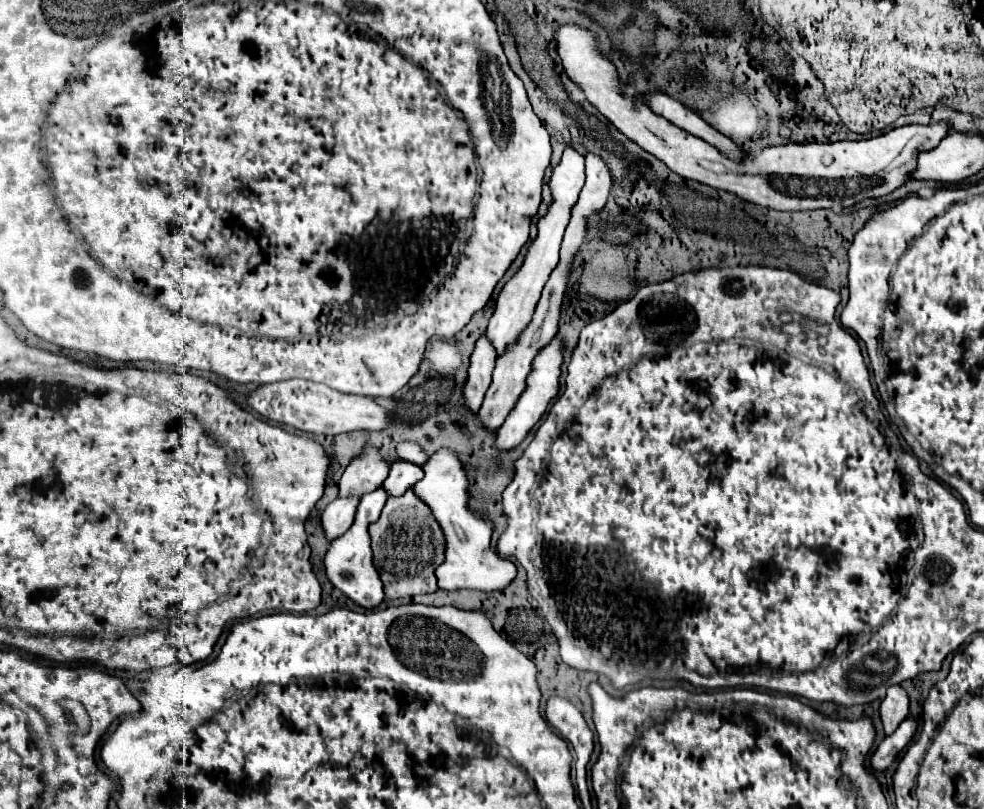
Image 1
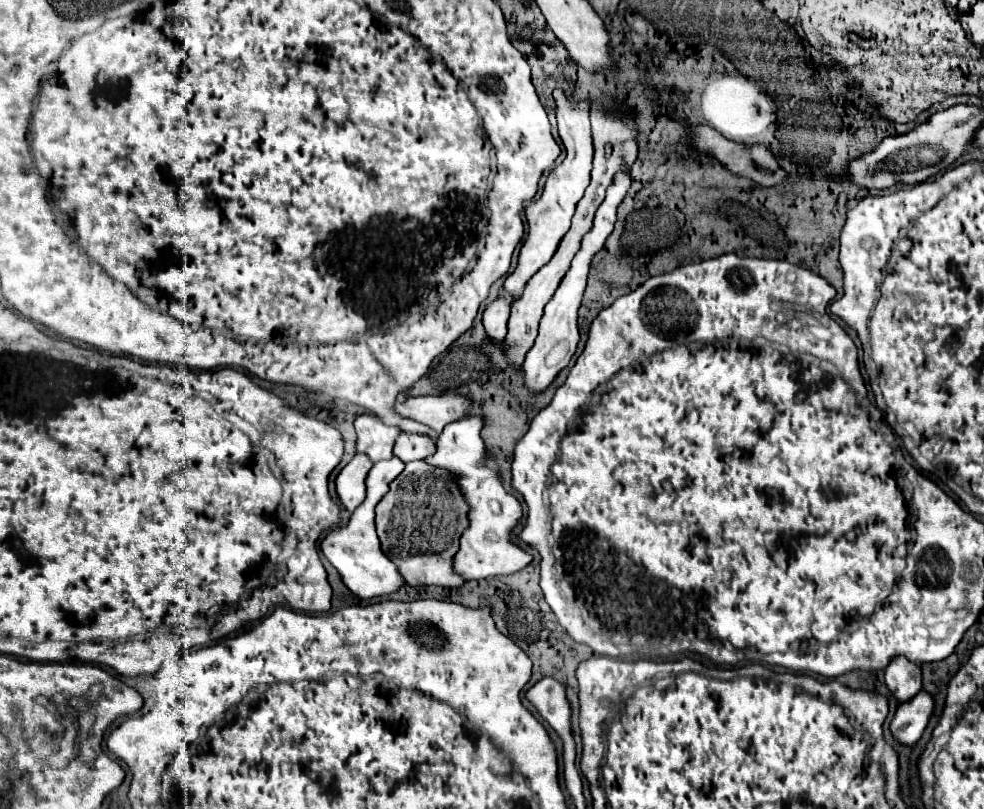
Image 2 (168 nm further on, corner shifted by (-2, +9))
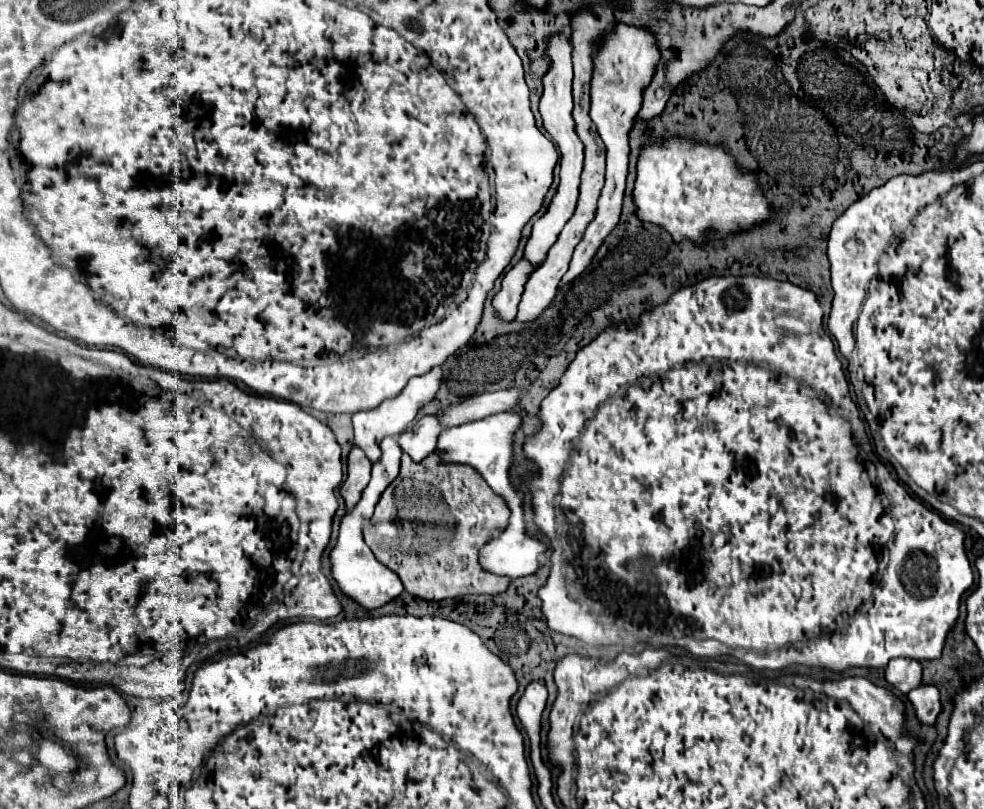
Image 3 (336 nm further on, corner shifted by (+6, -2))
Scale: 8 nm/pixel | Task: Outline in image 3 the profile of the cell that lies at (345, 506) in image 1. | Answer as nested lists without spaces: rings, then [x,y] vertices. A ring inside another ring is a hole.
[[[353,445],[347,457],[347,479],[341,487],[341,495],[347,503],[347,509],[351,509],[359,501],[361,491],[369,483],[369,477],[371,477],[371,461],[357,445]]]

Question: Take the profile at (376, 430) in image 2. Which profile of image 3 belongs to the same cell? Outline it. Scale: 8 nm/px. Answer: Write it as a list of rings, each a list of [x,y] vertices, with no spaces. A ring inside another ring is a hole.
[[[433,367],[431,371],[413,377],[413,379],[407,383],[407,387],[405,387],[395,399],[387,399],[387,401],[383,401],[383,403],[381,403],[379,407],[375,407],[375,409],[355,413],[355,415],[353,415],[355,445],[359,445],[371,461],[377,461],[377,459],[381,457],[381,449],[379,449],[381,439],[383,439],[383,437],[395,437],[395,435],[403,433],[405,427],[415,419],[417,411],[419,411],[423,405],[427,405],[427,403],[431,403],[431,401],[435,399],[435,393],[439,391],[441,381],[443,381],[443,369],[441,369],[441,367]]]

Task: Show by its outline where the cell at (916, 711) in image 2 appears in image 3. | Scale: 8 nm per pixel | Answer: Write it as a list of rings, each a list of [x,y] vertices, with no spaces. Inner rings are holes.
[[[921,685],[917,689],[913,689],[907,699],[913,703],[917,717],[921,723],[925,725],[935,725],[935,719],[941,711],[941,703],[939,703],[939,689],[935,685]]]

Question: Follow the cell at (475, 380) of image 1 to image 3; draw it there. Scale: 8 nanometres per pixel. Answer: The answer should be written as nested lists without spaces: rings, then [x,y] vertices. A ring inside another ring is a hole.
[[[525,257],[515,265],[511,267],[505,277],[503,277],[503,283],[501,283],[501,291],[495,295],[493,299],[493,305],[497,309],[497,315],[503,319],[503,321],[513,321],[515,315],[517,315],[517,305],[521,301],[521,295],[523,295],[523,287],[529,279],[529,275],[535,271],[537,267],[527,261]]]

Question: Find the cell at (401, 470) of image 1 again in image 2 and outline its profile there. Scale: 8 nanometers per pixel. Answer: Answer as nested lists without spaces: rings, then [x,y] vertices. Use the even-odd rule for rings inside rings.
[[[401,434],[393,448],[393,454],[405,464],[413,460],[425,460],[433,452],[435,452],[435,442],[427,436],[417,436],[417,434]]]

